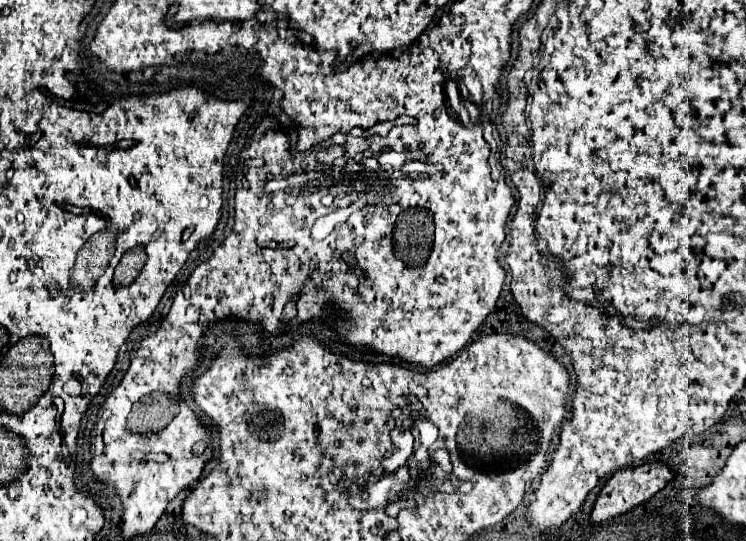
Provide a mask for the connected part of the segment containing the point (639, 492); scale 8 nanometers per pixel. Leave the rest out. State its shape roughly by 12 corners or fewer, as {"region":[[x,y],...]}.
{"region":[[662,461],[614,473],[592,521],[630,511],[674,477]]}

